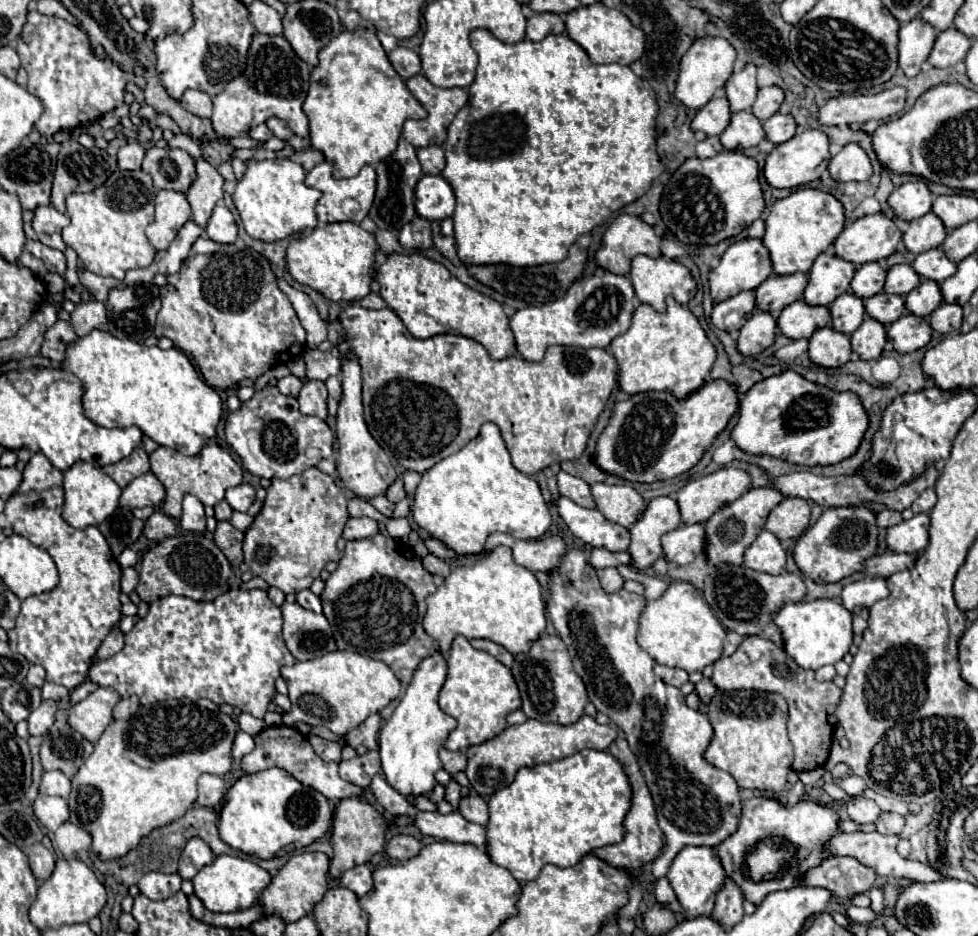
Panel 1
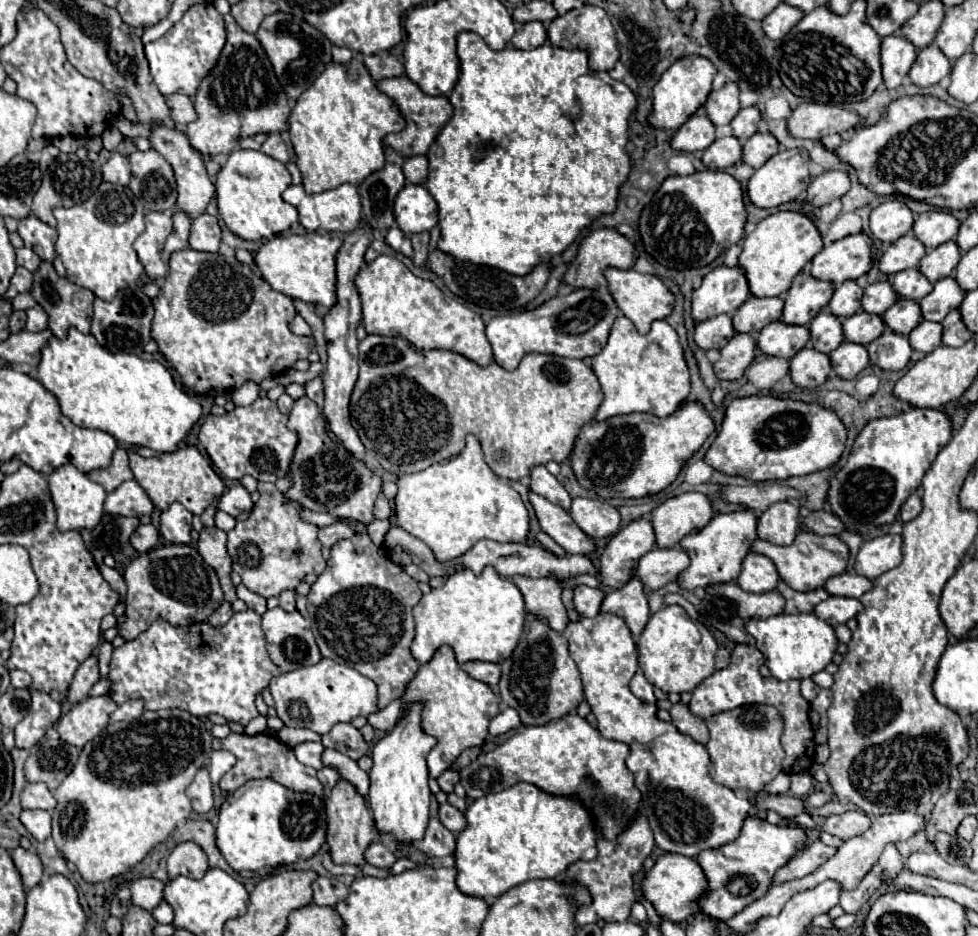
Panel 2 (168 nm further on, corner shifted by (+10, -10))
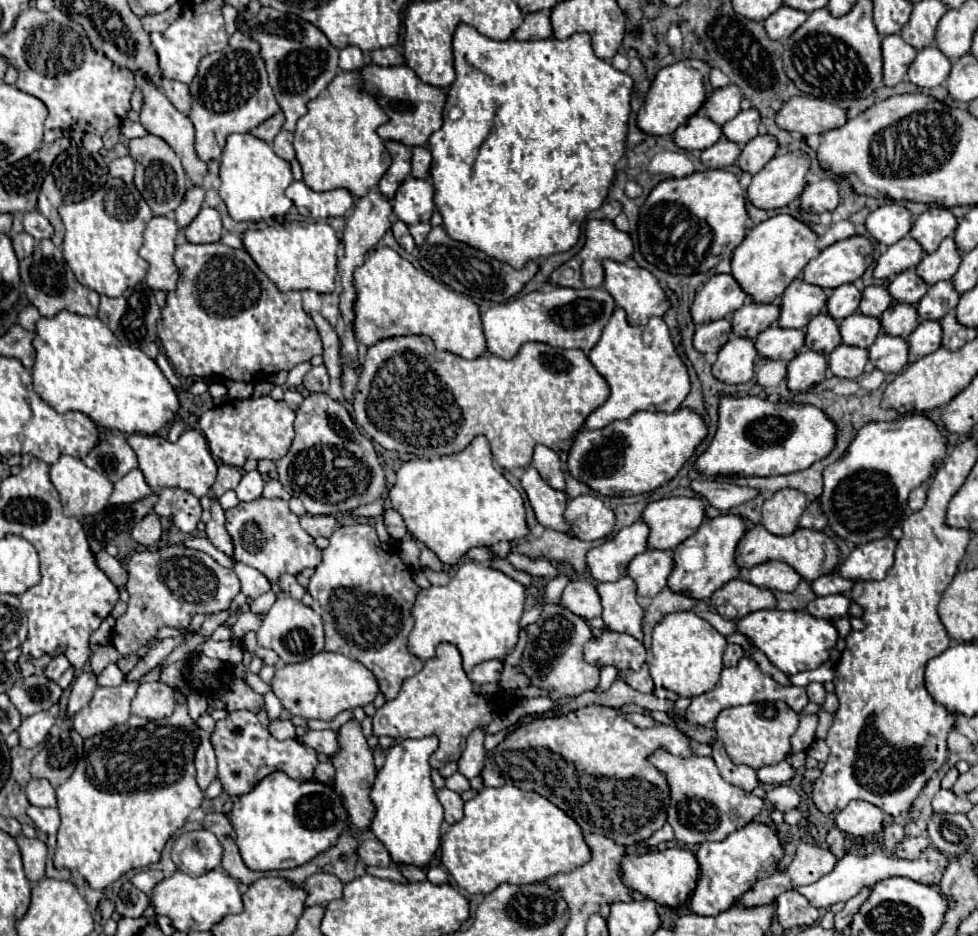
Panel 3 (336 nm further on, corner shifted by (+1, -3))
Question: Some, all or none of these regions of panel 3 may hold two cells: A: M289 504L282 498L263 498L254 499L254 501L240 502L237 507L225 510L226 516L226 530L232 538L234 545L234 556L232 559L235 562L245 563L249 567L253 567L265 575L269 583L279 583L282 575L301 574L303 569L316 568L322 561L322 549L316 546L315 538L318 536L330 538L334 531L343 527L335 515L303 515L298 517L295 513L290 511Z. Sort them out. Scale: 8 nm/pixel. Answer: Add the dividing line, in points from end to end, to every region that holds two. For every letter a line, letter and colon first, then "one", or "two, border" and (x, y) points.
A: two, border (299, 518), (299, 524), (315, 537)

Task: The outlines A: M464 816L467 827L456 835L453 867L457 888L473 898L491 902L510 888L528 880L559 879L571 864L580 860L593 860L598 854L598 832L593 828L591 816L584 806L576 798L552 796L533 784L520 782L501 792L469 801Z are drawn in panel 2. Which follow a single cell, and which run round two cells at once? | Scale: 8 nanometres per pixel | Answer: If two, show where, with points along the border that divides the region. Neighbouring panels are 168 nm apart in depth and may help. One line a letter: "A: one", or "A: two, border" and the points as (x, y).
A: one

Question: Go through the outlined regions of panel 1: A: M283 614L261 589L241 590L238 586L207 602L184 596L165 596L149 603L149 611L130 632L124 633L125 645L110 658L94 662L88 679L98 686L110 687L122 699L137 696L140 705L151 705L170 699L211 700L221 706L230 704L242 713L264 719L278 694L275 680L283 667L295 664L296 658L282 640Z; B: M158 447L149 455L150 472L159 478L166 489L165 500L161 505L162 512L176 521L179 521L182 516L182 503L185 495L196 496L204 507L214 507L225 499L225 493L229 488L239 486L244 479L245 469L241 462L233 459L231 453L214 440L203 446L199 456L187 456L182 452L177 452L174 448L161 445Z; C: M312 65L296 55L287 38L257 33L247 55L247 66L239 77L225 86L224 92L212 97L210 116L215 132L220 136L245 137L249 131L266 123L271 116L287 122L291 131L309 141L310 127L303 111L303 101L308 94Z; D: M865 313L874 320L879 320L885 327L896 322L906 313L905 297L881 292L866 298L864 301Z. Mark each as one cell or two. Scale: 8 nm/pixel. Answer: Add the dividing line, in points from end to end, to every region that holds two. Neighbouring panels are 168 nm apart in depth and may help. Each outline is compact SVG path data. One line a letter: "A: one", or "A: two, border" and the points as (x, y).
A: one
B: one
C: one
D: one

